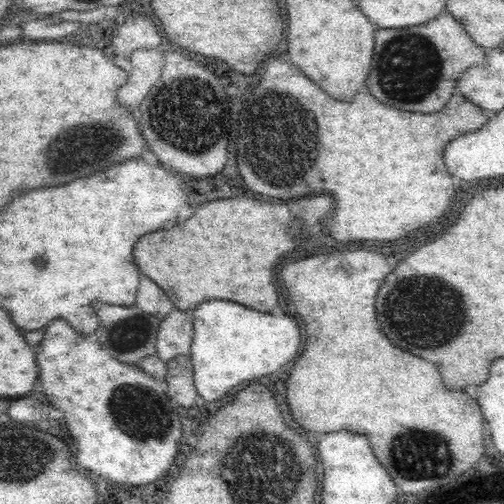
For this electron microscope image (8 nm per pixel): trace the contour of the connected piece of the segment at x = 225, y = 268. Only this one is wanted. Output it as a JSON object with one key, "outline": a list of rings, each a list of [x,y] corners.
{"outline":[[[226,198],[200,204],[200,208],[182,224],[170,230],[158,230],[142,236],[134,248],[134,260],[145,276],[154,280],[170,299],[174,308],[196,308],[206,300],[232,300],[258,312],[268,312],[278,304],[278,290],[272,284],[272,272],[280,256],[296,244],[290,232],[274,218],[274,204],[254,198]]]}

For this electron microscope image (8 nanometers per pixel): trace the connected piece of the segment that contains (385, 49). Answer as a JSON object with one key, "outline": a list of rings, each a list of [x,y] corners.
{"outline":[[[440,14],[426,24],[398,30],[376,28],[372,72],[366,80],[368,92],[394,108],[428,114],[444,108],[456,92],[458,79],[471,66],[485,58],[485,49],[478,46],[464,25],[452,14]]]}

